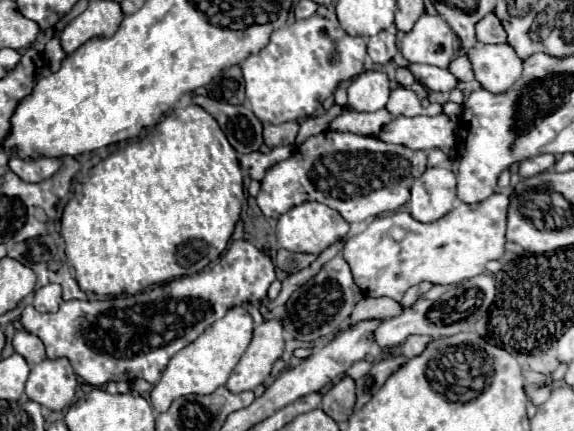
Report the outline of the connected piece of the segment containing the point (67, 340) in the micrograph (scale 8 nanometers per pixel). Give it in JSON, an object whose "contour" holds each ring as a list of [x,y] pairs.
{"contour":[[[233,240],[229,248],[203,272],[175,278],[167,284],[153,286],[145,292],[125,298],[107,298],[107,300],[69,300],[59,306],[57,312],[41,314],[33,306],[27,306],[21,314],[21,324],[27,332],[39,336],[47,348],[47,358],[67,358],[73,364],[77,376],[81,376],[91,386],[105,386],[111,380],[133,382],[137,378],[157,384],[163,376],[169,360],[197,336],[205,332],[215,320],[223,318],[225,312],[233,306],[257,304],[267,298],[267,288],[275,280],[275,266],[267,254],[257,250],[247,240]]]}

